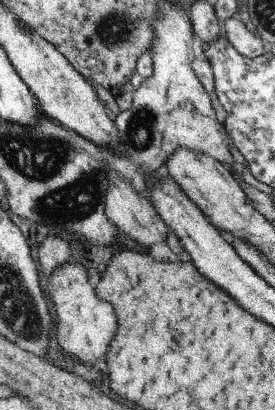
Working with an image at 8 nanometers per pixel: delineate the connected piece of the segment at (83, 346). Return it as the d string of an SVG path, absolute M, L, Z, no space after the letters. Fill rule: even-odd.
M66 262L62 268L48 278L48 294L56 309L58 326L56 339L63 352L79 359L86 366L96 365L101 356L106 356L108 346L112 344L116 332L116 314L107 302L96 296L95 289L90 286L88 272L80 262Z

